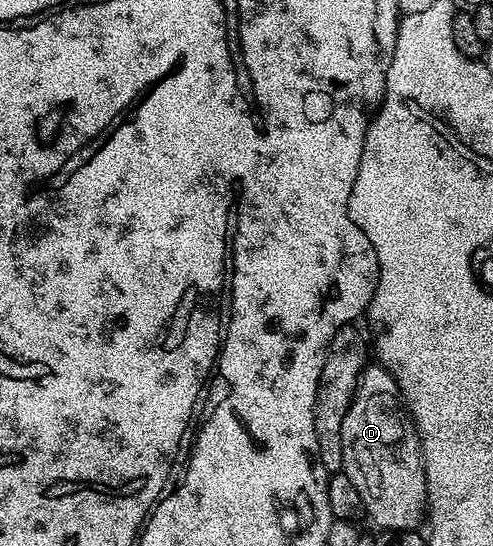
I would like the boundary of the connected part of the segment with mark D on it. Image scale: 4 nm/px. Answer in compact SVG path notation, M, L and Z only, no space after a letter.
M380 364L367 365L359 381L356 396L344 416L344 428L342 429L342 470L348 476L348 480L352 480L352 484L356 484L356 492L360 492L360 500L364 500L365 517L367 519L371 518L378 525L378 528L382 530L414 530L418 528L421 522L423 525L424 519L428 514L428 507L426 504L426 477L422 467L422 448L418 444L418 432L410 417L410 411L406 408L403 391L398 388L397 377L391 374L389 370L384 369Z

